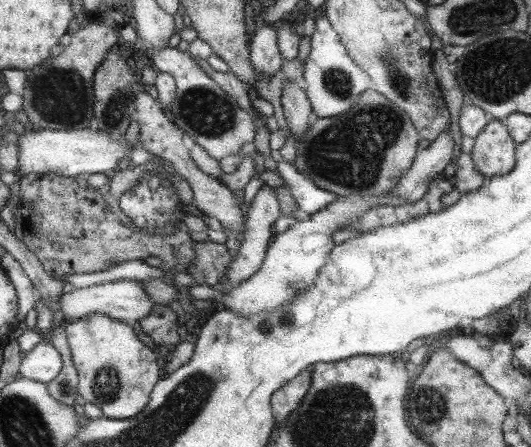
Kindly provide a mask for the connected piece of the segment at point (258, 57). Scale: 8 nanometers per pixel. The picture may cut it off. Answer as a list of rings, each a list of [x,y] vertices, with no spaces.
[[[262,24],[251,38],[249,63],[263,81],[272,81],[274,73],[280,69],[282,57],[277,49],[276,25]]]

